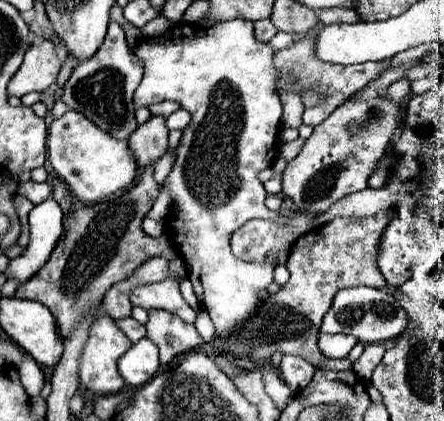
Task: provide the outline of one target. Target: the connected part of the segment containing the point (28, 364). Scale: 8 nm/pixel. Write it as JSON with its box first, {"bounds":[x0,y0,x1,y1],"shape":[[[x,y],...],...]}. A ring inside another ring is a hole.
{"bounds":[18,353,45,397],"shape":[[[24,353],[22,366],[18,368],[20,381],[30,397],[40,396],[45,383],[45,376],[37,362],[28,354]]]}

